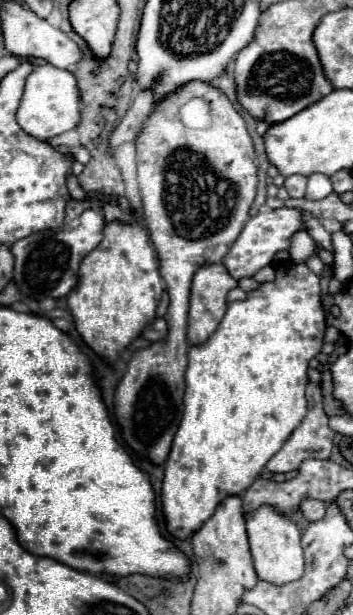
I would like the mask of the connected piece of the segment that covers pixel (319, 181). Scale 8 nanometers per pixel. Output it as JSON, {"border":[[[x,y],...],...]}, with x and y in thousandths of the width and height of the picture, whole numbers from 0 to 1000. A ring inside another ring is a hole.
{"border":[[[887,283],[887,286],[875,286],[870,315],[864,315],[870,325],[915,325],[915,322],[932,319],[938,312],[943,312],[938,293],[932,293],[921,283]]]}

